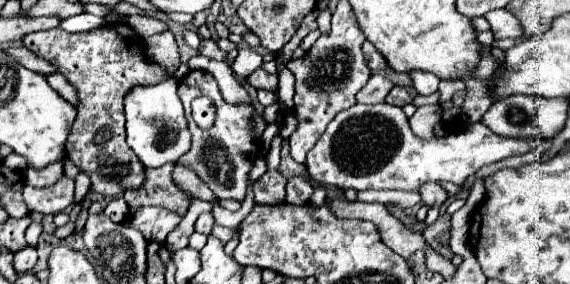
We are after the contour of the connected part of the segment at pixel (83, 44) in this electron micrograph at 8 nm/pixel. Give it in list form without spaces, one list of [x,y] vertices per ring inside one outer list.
[[[125,22],[105,24],[91,32],[69,34],[61,28],[29,34],[23,44],[51,62],[77,92],[77,118],[69,132],[67,158],[89,174],[91,190],[103,196],[121,196],[123,190],[143,184],[143,164],[125,142],[123,98],[135,86],[159,84],[171,78],[169,72],[145,54],[145,42]]]

